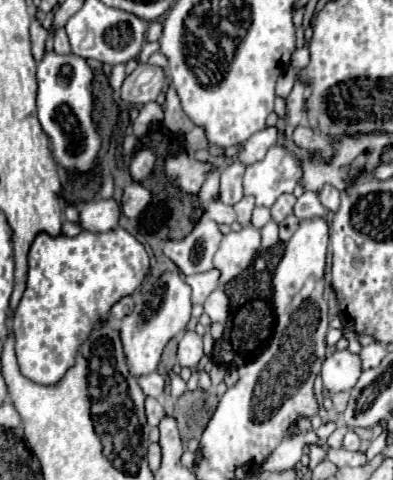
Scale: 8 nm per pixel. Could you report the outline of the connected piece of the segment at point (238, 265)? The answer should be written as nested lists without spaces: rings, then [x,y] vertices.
[[[247,225],[241,231],[227,233],[215,253],[215,269],[221,273],[219,285],[227,285],[233,277],[247,269],[259,247],[261,235],[253,225]]]

